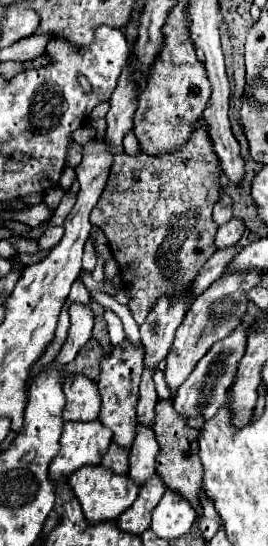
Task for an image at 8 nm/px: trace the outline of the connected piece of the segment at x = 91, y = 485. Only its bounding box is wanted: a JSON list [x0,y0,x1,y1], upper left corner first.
[68,464,140,524]

